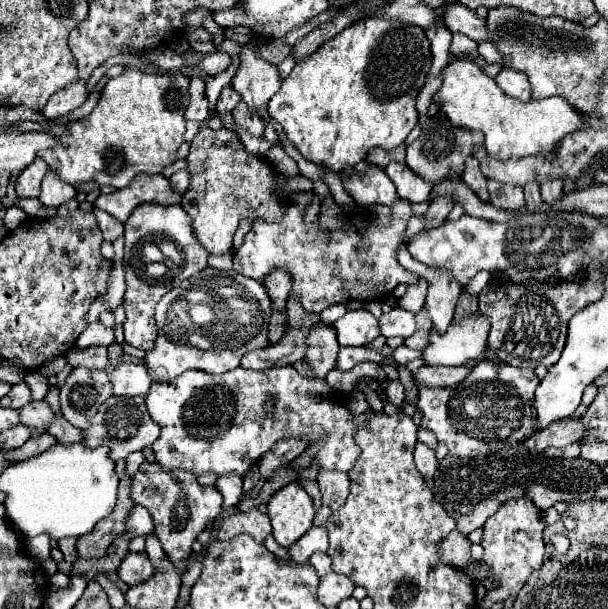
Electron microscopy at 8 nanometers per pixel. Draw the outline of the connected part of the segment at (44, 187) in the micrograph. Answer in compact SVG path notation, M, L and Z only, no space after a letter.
M49 169L43 183L41 183L39 201L45 207L59 207L59 205L63 205L65 201L69 201L73 197L75 197L75 189L69 183L65 183L63 179L59 179L59 175L55 171Z

